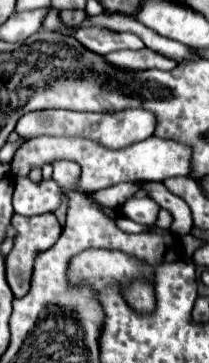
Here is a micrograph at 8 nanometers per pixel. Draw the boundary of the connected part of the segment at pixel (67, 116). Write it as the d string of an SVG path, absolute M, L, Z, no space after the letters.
M44 109L44 111L26 113L16 125L16 133L20 137L80 135L80 137L90 137L92 141L98 141L110 149L126 147L146 137L152 137L154 129L156 129L156 115L146 109L124 109L116 113L84 113L84 111L80 113L80 111L66 111L66 109Z

